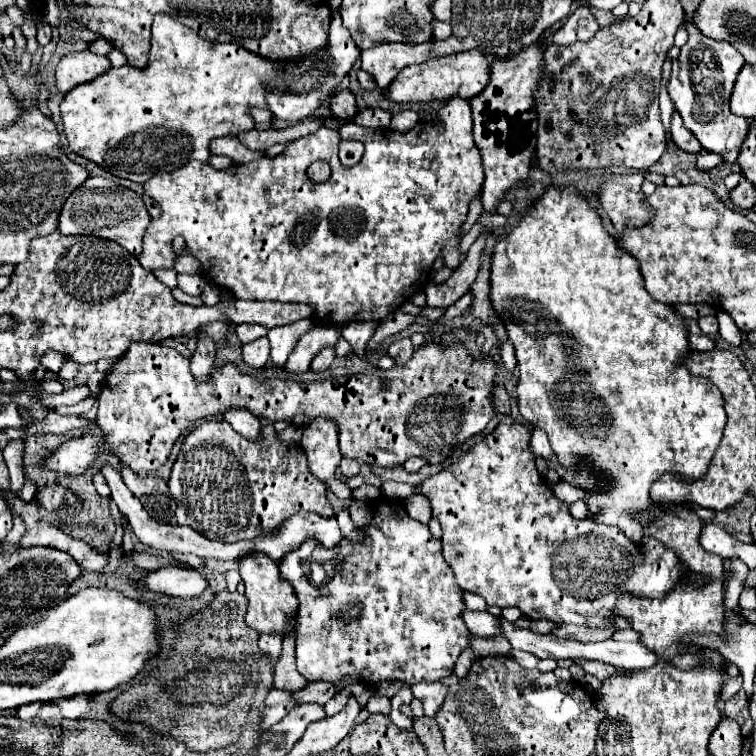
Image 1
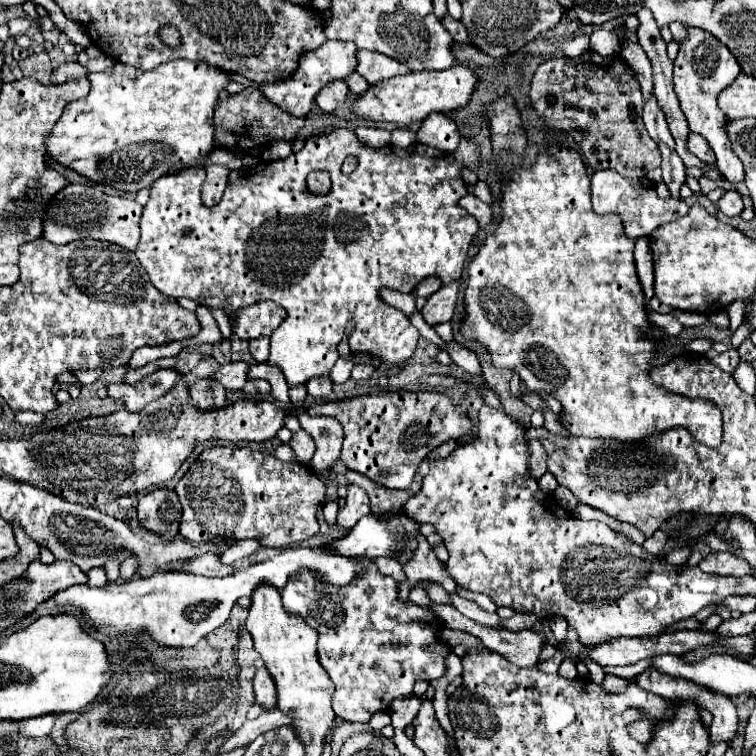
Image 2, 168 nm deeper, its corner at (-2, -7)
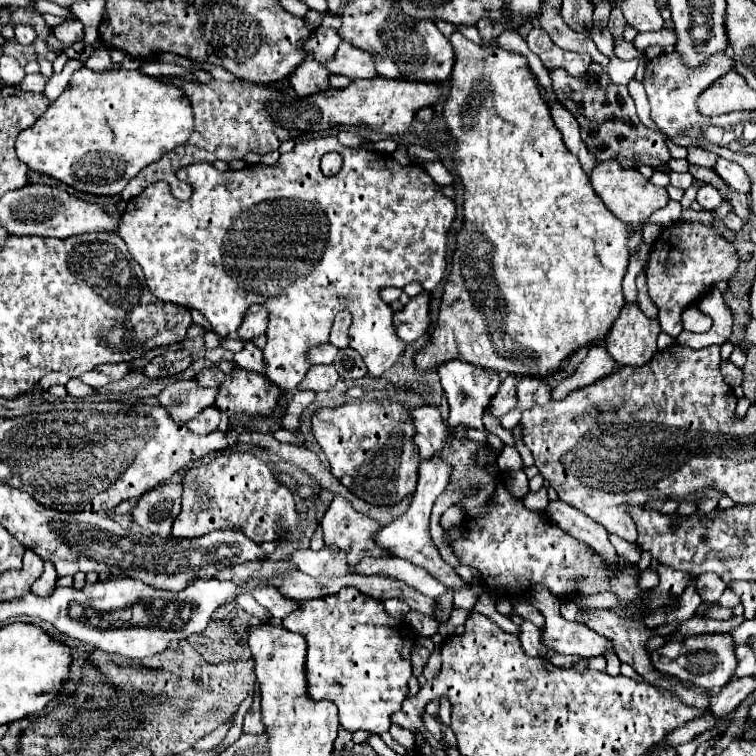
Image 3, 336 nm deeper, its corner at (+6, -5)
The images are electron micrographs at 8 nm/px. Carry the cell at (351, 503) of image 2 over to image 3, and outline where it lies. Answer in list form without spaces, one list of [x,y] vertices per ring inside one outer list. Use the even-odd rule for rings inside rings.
[[[335,495],[331,507],[327,509],[325,517],[321,519],[323,529],[323,541],[325,545],[335,545],[341,551],[347,553],[347,565],[357,565],[363,557],[385,557],[389,553],[383,553],[379,545],[375,545],[375,533],[379,533],[381,525],[361,513],[357,513],[341,495]]]

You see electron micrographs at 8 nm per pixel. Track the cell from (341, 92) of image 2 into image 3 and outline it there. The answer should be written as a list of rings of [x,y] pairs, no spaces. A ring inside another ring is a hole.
[[[307,57],[295,69],[295,73],[291,73],[289,85],[293,87],[293,91],[299,97],[313,95],[313,93],[323,91],[323,89],[329,87],[329,71],[319,61],[315,61],[313,57]]]

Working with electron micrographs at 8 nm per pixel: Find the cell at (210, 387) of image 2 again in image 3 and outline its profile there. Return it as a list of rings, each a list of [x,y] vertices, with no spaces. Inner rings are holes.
[[[207,407],[205,411],[201,411],[199,417],[191,419],[187,423],[187,427],[197,433],[197,435],[207,435],[207,433],[213,433],[217,427],[219,427],[219,409],[217,407]]]

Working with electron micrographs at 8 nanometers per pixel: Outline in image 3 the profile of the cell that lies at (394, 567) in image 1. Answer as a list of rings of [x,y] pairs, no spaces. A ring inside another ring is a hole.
[[[353,587],[341,589],[337,595],[297,603],[301,607],[283,619],[283,627],[303,635],[307,641],[305,677],[309,697],[315,701],[327,699],[337,705],[341,727],[345,731],[356,731],[352,734],[354,743],[365,742],[371,733],[381,735],[389,731],[389,717],[399,711],[401,703],[407,699],[407,681],[411,677],[411,651],[415,647],[415,635],[411,633],[409,625],[387,615],[381,601],[365,597]]]

